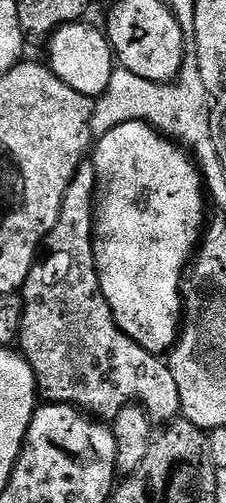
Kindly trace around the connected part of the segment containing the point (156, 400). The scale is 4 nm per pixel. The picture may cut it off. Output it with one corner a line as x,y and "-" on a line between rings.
85,163
74,175
62,199
58,223
44,240
44,244
24,281
22,300
24,314
20,324
18,349
30,363
36,376
36,388
45,402
75,405
96,419
111,419
127,405
140,405
156,423
171,423
181,416
178,383
170,375
167,360
146,351
118,327
102,295
96,270
96,256
92,250
92,222
96,204
96,167

